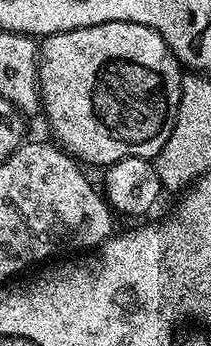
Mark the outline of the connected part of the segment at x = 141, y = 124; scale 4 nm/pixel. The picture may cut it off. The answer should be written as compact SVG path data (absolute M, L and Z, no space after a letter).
M109 21L99 25L91 25L89 29L73 29L63 33L54 33L51 37L43 37L38 50L38 89L42 93L42 113L54 132L53 140L61 148L65 149L71 157L79 162L90 165L102 165L108 167L120 159L129 157L145 157L153 159L168 143L168 135L172 135L172 127L176 123L176 115L180 107L180 95L182 94L183 66L179 65L174 57L174 52L164 43L164 39L152 27L144 27L140 23L131 21Z

